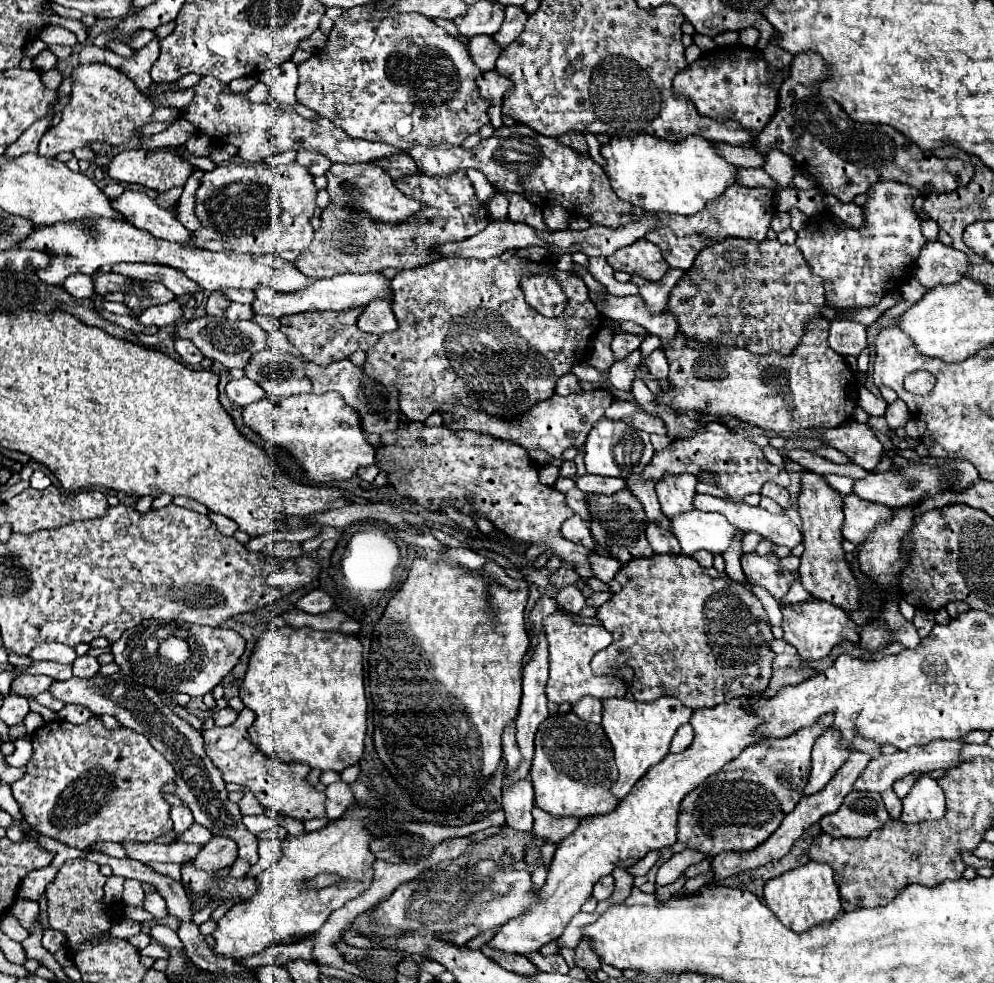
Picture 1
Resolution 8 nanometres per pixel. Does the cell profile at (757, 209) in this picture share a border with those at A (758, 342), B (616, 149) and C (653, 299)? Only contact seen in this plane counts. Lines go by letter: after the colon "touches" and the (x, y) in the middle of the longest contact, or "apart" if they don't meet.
A: touches (723, 238)
B: touches (700, 209)
C: touches (678, 268)

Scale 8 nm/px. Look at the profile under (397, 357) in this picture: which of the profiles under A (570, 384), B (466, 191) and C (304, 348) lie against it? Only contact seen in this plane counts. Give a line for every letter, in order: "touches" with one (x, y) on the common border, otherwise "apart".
A: touches (558, 379)
B: touches (417, 267)
C: touches (374, 345)

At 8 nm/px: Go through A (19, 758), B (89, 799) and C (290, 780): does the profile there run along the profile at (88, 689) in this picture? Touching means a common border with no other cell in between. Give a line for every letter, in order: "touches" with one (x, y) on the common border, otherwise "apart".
A: apart
B: touches (153, 747)
C: touches (211, 759)

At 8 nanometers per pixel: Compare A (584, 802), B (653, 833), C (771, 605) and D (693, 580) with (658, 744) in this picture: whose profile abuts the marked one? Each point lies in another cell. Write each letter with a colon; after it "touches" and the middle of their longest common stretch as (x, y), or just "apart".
A: touches (614, 763)
B: touches (642, 777)
C: apart
D: touches (662, 697)

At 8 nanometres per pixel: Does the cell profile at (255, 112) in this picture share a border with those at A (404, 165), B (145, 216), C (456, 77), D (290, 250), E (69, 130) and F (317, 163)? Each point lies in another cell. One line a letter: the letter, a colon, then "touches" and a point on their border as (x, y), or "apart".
A: touches (389, 157)
B: apart
C: touches (360, 138)
D: touches (252, 162)
E: touches (191, 99)
F: touches (318, 150)

